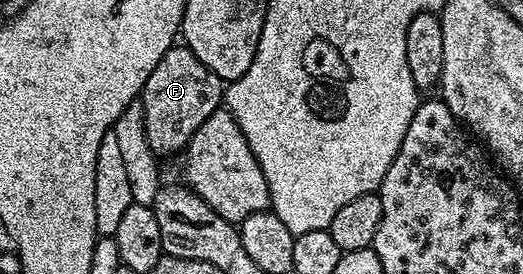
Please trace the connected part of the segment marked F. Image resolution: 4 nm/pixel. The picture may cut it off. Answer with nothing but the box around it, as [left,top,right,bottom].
[142,46,226,158]

